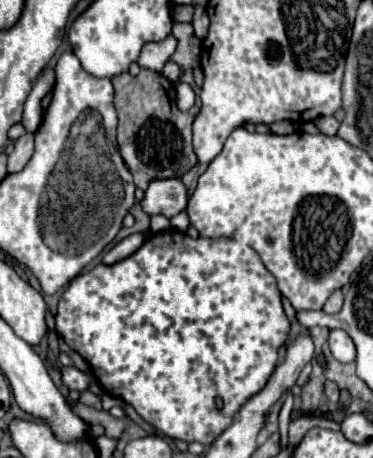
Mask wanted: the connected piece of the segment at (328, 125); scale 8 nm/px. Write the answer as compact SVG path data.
M318 117L316 119L316 125L318 125L318 129L322 131L322 133L326 133L326 135L334 135L336 131L338 131L338 121L336 121L336 117Z

